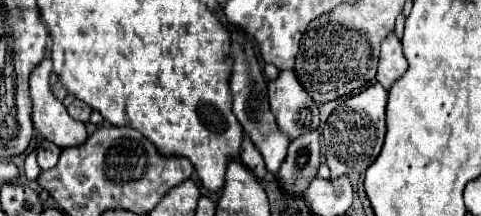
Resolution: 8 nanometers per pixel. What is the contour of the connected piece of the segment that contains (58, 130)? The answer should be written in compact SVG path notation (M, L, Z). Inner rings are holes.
M44 58L36 70L30 74L30 98L32 98L32 122L34 122L34 132L42 134L46 140L54 142L58 148L70 148L70 146L80 146L86 142L86 126L76 122L68 112L66 106L52 94L48 86L48 78L52 72L52 62Z

